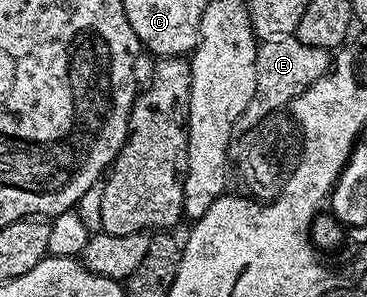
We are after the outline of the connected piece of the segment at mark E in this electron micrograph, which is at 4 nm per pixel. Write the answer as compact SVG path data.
M278 34L275 38L265 38L259 42L257 52L257 97L249 102L245 108L246 114L251 114L251 120L259 120L261 116L267 118L274 115L276 106L281 102L287 103L301 92L305 92L328 73L333 61L332 55L321 48L313 48L309 44L301 44L301 40L294 34Z

